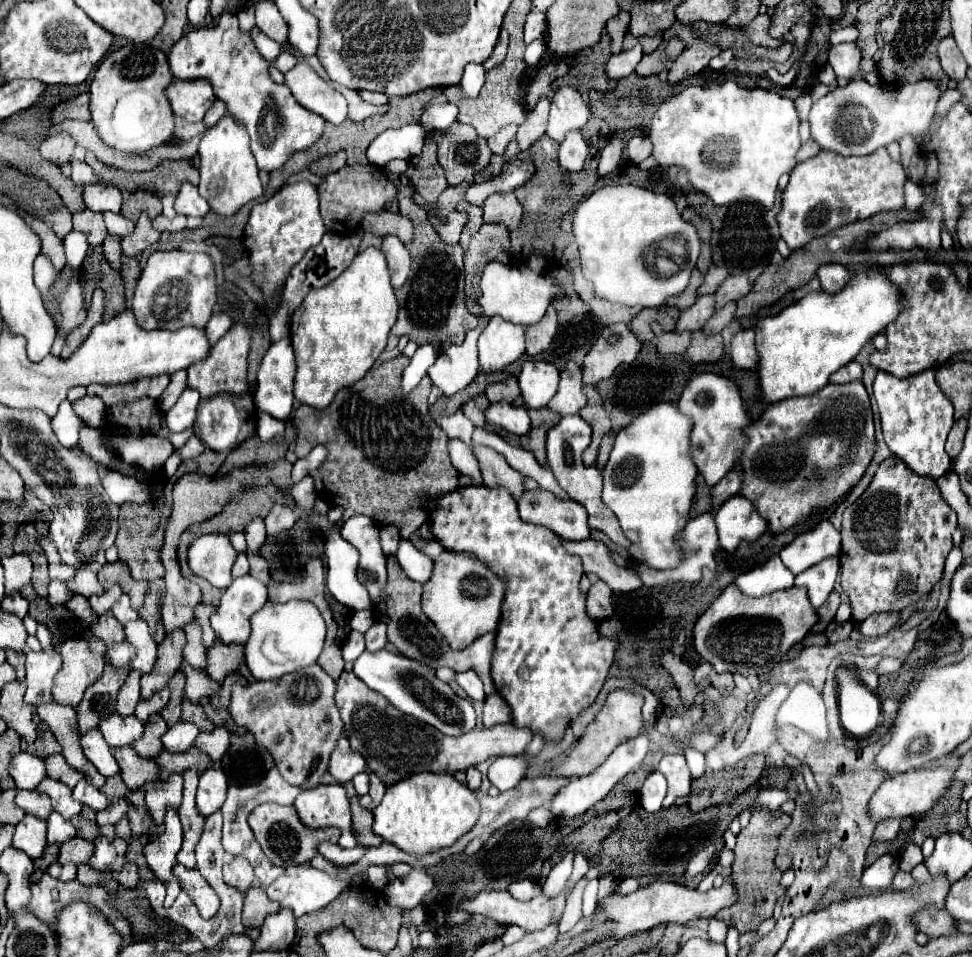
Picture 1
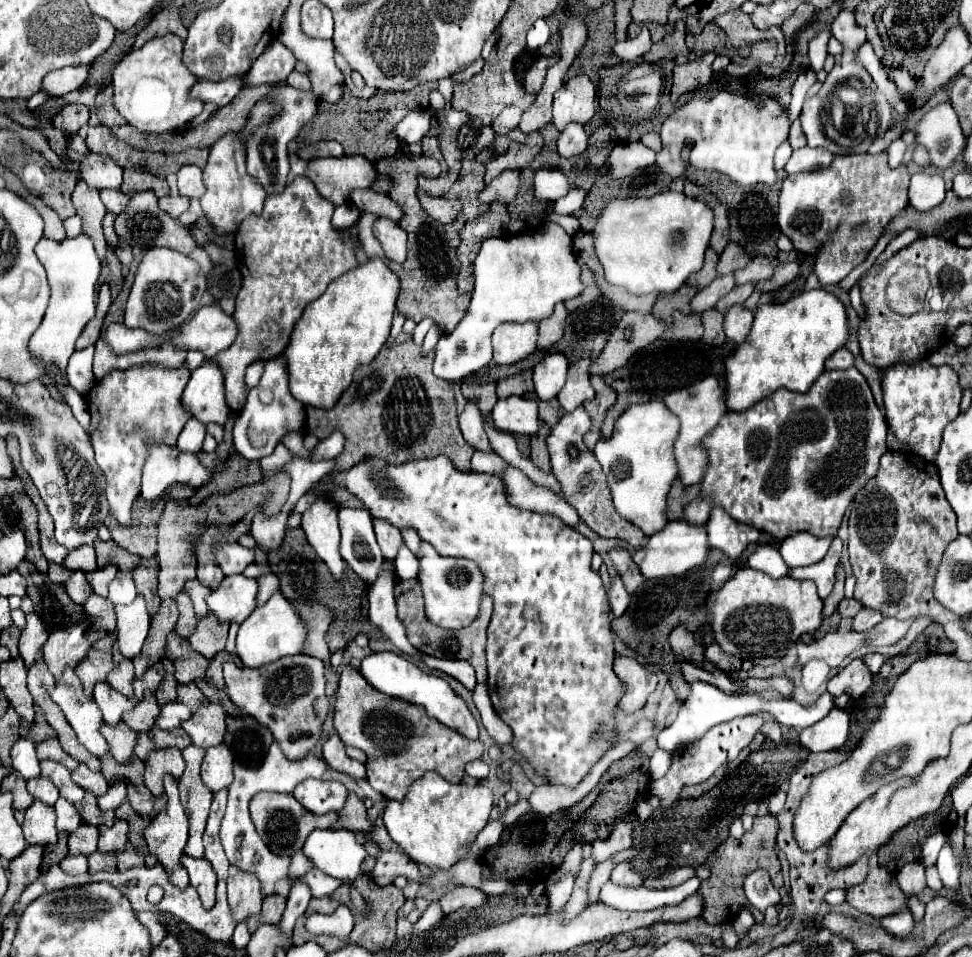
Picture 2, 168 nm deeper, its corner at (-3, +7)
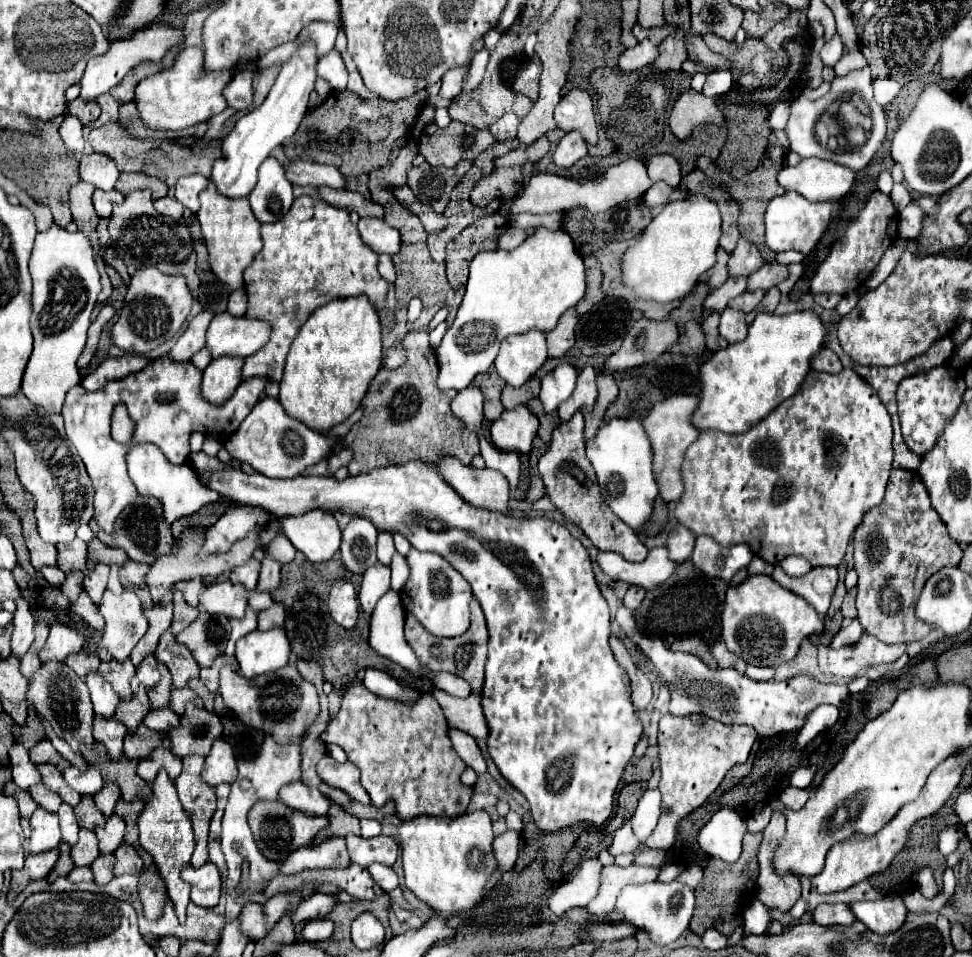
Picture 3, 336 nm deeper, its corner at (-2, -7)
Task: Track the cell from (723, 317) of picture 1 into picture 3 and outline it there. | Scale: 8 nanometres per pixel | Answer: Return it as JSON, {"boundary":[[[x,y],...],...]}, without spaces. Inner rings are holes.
{"boundary":[[[755,290],[755,292],[743,292],[735,300],[731,300],[731,308],[739,308],[743,312],[751,312],[765,296],[765,290]]]}

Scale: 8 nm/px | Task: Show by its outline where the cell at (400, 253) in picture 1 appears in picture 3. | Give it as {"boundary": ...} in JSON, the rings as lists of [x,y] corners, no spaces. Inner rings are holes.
{"boundary":[[[361,218],[357,222],[359,234],[367,246],[377,254],[395,254],[401,248],[401,238],[395,228],[391,228],[381,218]]]}

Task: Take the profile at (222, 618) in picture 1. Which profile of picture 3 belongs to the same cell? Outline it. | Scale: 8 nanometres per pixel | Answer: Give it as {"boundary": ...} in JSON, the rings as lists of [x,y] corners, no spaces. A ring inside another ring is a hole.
{"boundary":[[[229,578],[217,580],[203,588],[199,606],[211,614],[225,614],[227,618],[243,618],[247,608],[247,590],[233,584]]]}

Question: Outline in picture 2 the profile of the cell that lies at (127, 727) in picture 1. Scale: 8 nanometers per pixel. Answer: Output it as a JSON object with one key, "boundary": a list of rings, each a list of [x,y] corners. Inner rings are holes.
{"boundary":[[[106,682],[96,684],[94,700],[104,714],[104,724],[108,724],[108,726],[118,726],[122,722],[124,712],[132,710],[136,704],[134,700],[128,700],[122,694],[118,694],[116,690],[112,690]]]}

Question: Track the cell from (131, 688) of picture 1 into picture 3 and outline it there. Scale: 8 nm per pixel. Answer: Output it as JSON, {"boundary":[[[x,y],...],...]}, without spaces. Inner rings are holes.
{"boundary":[[[117,660],[101,662],[99,672],[115,688],[119,698],[131,698],[133,692],[131,692],[129,680],[135,674],[135,666],[131,664],[131,660],[127,660],[127,662],[117,662]]]}

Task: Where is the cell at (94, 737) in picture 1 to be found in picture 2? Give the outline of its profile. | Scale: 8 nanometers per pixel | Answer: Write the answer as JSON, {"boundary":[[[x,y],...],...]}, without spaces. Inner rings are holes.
{"boundary":[[[66,670],[64,676],[56,682],[56,688],[50,690],[52,700],[62,708],[70,726],[74,728],[78,740],[98,758],[110,752],[108,742],[100,734],[102,714],[92,698],[86,698],[80,678],[74,670]]]}

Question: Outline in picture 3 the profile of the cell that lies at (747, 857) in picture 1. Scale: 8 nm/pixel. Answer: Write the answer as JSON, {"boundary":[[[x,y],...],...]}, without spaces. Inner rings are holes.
{"boundary":[[[747,832],[745,838],[743,838],[743,854],[741,858],[735,862],[735,864],[727,864],[719,858],[711,858],[703,870],[703,880],[701,884],[695,888],[695,896],[697,896],[697,906],[695,906],[695,912],[693,912],[693,918],[691,918],[691,924],[689,928],[695,932],[695,934],[703,934],[705,930],[713,928],[713,922],[715,918],[727,910],[735,916],[739,916],[747,904],[753,900],[755,896],[755,882],[757,882],[757,876],[759,876],[759,864],[757,864],[757,850],[759,850],[759,844],[761,844],[761,834],[751,834]]]}

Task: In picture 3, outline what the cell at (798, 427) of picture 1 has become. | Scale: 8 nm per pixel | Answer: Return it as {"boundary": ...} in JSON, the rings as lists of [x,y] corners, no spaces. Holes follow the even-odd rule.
{"boundary":[[[851,368],[839,374],[811,370],[807,384],[795,400],[785,400],[755,428],[743,434],[703,430],[687,448],[681,466],[683,494],[675,506],[675,518],[695,536],[711,536],[721,546],[747,544],[753,556],[769,564],[785,556],[803,556],[811,566],[839,566],[851,534],[863,522],[865,512],[879,506],[893,462],[891,416],[873,388]]]}

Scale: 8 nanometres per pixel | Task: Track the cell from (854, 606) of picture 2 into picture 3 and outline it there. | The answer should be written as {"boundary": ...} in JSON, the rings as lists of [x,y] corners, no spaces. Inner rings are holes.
{"boundary":[[[849,590],[845,600],[843,600],[843,608],[841,608],[845,620],[853,620],[857,618],[857,608],[855,608],[855,590]]]}

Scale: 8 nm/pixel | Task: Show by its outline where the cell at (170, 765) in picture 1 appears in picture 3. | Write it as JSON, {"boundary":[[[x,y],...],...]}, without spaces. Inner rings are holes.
{"boundary":[[[139,726],[135,734],[127,734],[125,740],[125,756],[127,758],[145,758],[155,746],[165,746],[165,736],[159,732],[151,732],[147,726]]]}

